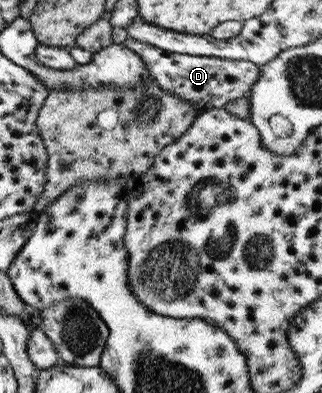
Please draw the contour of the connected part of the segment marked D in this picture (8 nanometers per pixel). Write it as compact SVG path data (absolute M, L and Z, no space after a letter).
M128 35L122 45L141 58L143 66L149 70L154 82L162 90L189 99L193 107L199 107L201 112L210 108L221 108L225 103L245 95L259 78L259 66L249 61L163 52L161 48L137 42Z

